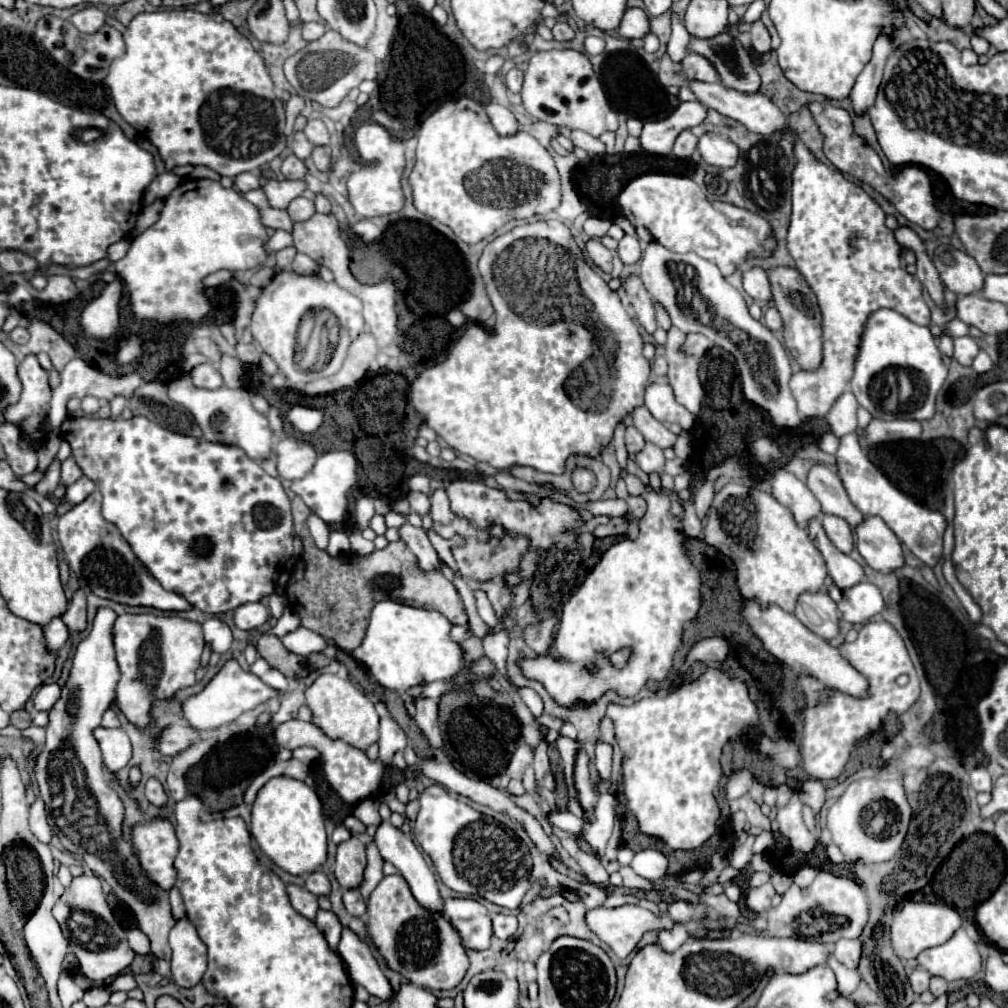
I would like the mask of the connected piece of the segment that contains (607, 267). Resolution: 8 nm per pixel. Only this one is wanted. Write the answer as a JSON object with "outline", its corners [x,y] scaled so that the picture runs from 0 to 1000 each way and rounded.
{"outline":[[[585,237],[581,241],[581,249],[585,253],[585,257],[599,269],[599,271],[607,271],[607,255],[609,251],[605,247],[601,247],[595,239],[591,237]]]}

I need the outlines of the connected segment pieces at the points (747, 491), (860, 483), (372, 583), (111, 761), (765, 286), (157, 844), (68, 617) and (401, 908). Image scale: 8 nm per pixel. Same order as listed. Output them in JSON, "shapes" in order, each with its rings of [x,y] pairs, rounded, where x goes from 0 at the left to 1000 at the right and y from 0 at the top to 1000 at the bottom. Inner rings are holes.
{"shapes":[[[[722,479],[708,491],[698,523],[698,537],[728,557],[734,590],[750,594],[754,602],[772,600],[786,608],[792,590],[815,586],[821,570],[815,551],[812,551],[802,527],[788,519],[786,509],[764,489],[740,481]]],[[[849,430],[837,432],[833,436],[833,443],[829,449],[831,455],[831,471],[843,491],[843,497],[857,509],[857,511],[871,511],[887,529],[889,533],[921,563],[927,563],[935,553],[935,533],[938,527],[938,513],[933,507],[921,505],[903,493],[899,493],[891,483],[868,462],[857,445],[851,439]]],[[[292,493],[290,495],[290,511],[292,511],[292,527],[300,535],[300,551],[294,559],[288,570],[288,576],[284,580],[284,590],[288,604],[298,610],[300,620],[321,634],[329,636],[333,642],[339,646],[347,648],[353,644],[363,628],[365,622],[365,612],[371,602],[371,598],[381,596],[381,594],[391,594],[399,596],[409,602],[419,602],[419,604],[429,604],[438,608],[448,620],[462,620],[464,610],[460,606],[460,598],[448,580],[437,566],[417,566],[413,561],[413,553],[405,547],[405,543],[399,537],[387,539],[379,547],[369,547],[367,551],[341,551],[337,553],[327,553],[325,549],[317,549],[317,545],[312,541],[304,515],[310,507],[300,499],[300,495]],[[302,564],[347,564],[339,572],[304,572]]],[[[97,721],[93,725],[93,731],[101,743],[103,759],[107,765],[115,767],[127,759],[127,755],[131,751],[131,743],[129,743],[129,733],[121,721],[117,721],[117,723]]],[[[744,267],[738,271],[738,289],[746,295],[746,297],[754,297],[754,299],[766,299],[764,293],[764,277],[760,273],[758,267]]],[[[153,813],[145,818],[137,818],[133,820],[133,840],[149,872],[165,884],[171,882],[177,870],[177,864],[173,864],[173,850],[177,846],[173,820],[165,813]]],[[[75,586],[67,606],[62,610],[62,616],[71,628],[79,628],[85,624],[85,592],[83,586]]],[[[399,868],[381,870],[367,886],[363,922],[383,957],[415,979],[450,981],[466,959],[462,939],[458,939],[454,924],[446,920],[446,914],[438,904],[423,904],[423,900],[411,892]]]]}

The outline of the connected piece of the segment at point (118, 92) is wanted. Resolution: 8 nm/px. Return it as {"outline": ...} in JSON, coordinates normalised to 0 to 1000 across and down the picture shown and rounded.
{"outline":[[[159,9],[159,11],[151,11],[151,13],[139,13],[129,21],[129,25],[123,33],[123,43],[125,43],[125,53],[123,53],[123,57],[115,59],[109,64],[103,82],[109,86],[113,104],[117,108],[117,112],[121,114],[121,118],[125,122],[129,122],[139,134],[145,134],[149,138],[149,142],[157,148],[157,154],[161,156],[165,170],[171,170],[173,166],[179,166],[179,164],[204,164],[218,174],[234,176],[236,172],[258,168],[260,164],[268,162],[272,156],[276,156],[282,150],[282,144],[284,144],[282,102],[272,98],[272,84],[270,84],[270,78],[262,64],[262,59],[250,47],[248,39],[244,35],[236,33],[236,29],[228,21],[216,23],[216,21],[212,21],[210,15],[200,15],[190,9]]]}

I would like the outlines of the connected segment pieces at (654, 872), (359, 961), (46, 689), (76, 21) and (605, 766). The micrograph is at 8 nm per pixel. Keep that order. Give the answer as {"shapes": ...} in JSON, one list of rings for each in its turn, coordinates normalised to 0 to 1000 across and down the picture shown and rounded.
{"shapes":[[[[635,844],[635,846],[631,846],[625,860],[641,872],[655,872],[661,868],[663,852],[655,844]]],[[[339,922],[335,945],[345,955],[347,969],[351,975],[359,977],[367,987],[379,991],[381,995],[393,993],[393,983],[389,981],[387,973],[377,963],[365,938],[359,936],[347,922]]],[[[56,678],[42,680],[40,686],[34,691],[34,703],[36,705],[50,705],[50,701],[54,701],[54,697],[58,695],[58,689],[60,688],[62,688],[62,684]]],[[[89,5],[89,7],[83,7],[83,9],[75,11],[69,17],[69,23],[83,33],[93,33],[103,25],[103,13],[97,7]]],[[[599,733],[591,735],[589,741],[589,763],[593,767],[593,773],[597,777],[603,777],[607,771],[607,739],[601,737]]]]}

